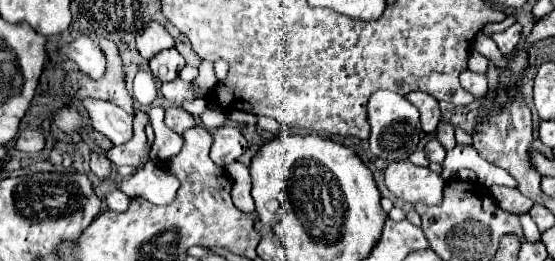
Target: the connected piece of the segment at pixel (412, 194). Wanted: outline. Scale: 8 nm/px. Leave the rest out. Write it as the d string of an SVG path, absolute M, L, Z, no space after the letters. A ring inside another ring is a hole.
M409 160L391 162L385 168L385 186L399 198L411 204L427 204L433 206L441 202L443 194L443 178L429 168L421 168L411 164Z

